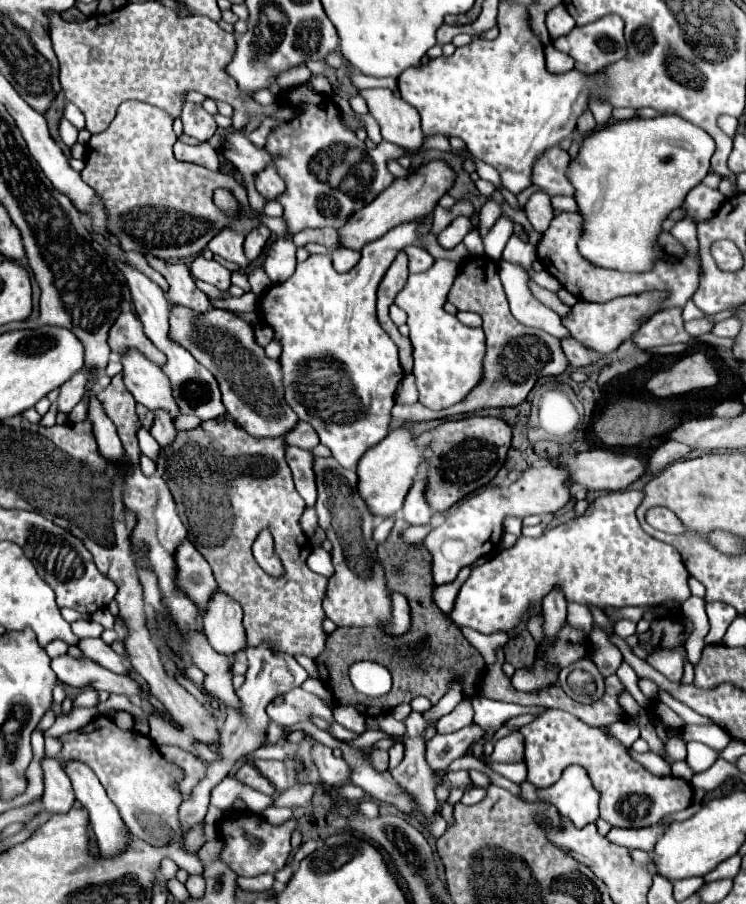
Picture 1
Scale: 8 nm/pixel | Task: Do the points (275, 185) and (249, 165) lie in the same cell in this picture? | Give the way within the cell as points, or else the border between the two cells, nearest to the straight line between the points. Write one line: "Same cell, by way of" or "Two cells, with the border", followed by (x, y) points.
Two cells, with the border (267, 201), (255, 188), (255, 175), (264, 170), (269, 164), (272, 164)

